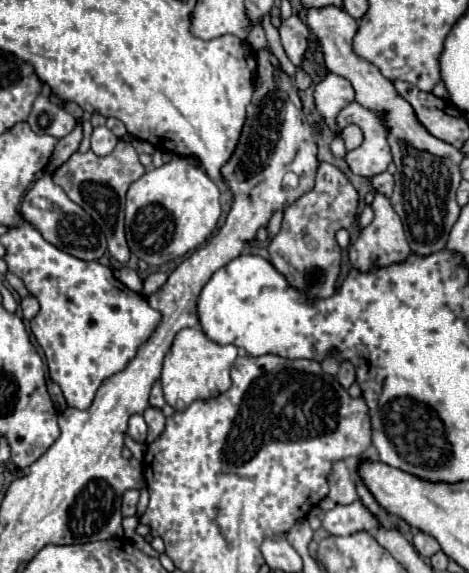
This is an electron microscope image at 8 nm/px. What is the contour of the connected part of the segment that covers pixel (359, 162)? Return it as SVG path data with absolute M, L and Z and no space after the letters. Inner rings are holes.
M352 101L340 111L336 121L344 127L354 123L364 133L364 143L346 153L350 171L368 179L386 171L386 167L392 163L392 153L388 147L388 127L384 127L384 119L380 119L376 111L368 111L366 107L360 107L360 103Z

